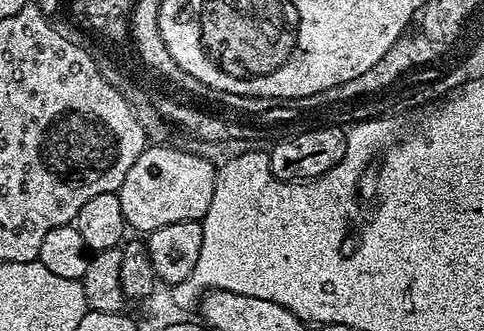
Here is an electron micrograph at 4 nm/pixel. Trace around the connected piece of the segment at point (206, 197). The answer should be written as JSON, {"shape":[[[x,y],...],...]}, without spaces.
{"shape":[[[145,146],[138,161],[130,165],[130,173],[126,173],[118,192],[125,224],[131,230],[133,227],[147,233],[178,221],[203,220],[210,209],[210,197],[214,197],[217,170],[215,162],[212,164],[192,151]]]}

